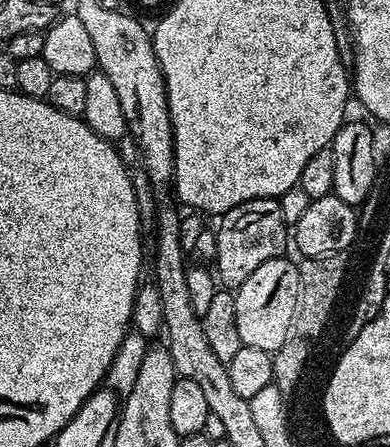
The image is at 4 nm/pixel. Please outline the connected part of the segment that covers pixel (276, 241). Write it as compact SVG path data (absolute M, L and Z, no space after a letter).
M253 198L221 215L222 227L214 238L216 278L225 289L237 290L264 260L283 257L288 250L288 224L284 220L282 203L277 198Z

